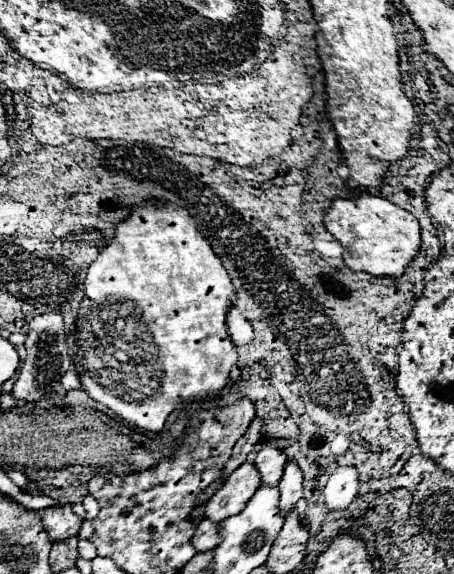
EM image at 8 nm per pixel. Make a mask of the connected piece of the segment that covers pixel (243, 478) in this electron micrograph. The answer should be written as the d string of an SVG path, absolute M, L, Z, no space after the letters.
M242 463L206 503L206 519L222 521L226 517L236 515L238 511L242 511L242 507L246 507L258 487L260 475L254 463Z

